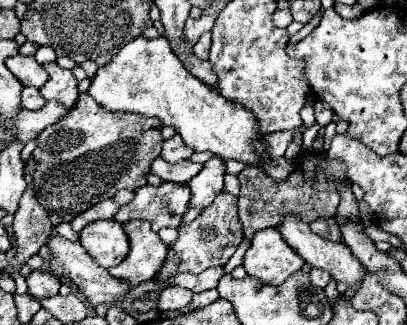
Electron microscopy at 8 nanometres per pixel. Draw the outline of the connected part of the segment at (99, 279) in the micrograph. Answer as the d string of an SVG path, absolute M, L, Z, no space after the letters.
M52 235L48 241L52 259L64 265L66 275L78 285L90 307L100 303L114 303L128 293L128 283L110 277L110 273L96 265L96 261L84 251L80 243L72 243L60 235Z

